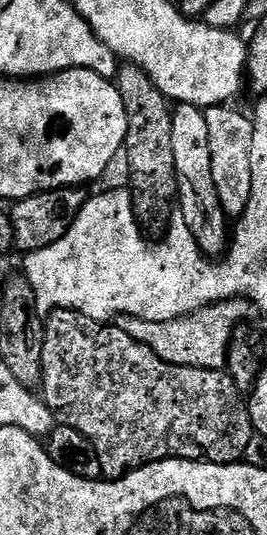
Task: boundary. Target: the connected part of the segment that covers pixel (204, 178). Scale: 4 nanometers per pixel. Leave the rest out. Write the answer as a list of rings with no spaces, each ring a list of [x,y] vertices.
[[[180,104],[173,109],[172,162],[176,162],[176,204],[177,207],[182,207],[180,219],[188,226],[192,238],[196,238],[198,249],[202,253],[210,258],[221,257],[228,240],[228,217],[220,206],[220,198],[216,194],[216,181],[212,178],[212,149],[208,142],[208,122],[203,109],[191,104]]]

